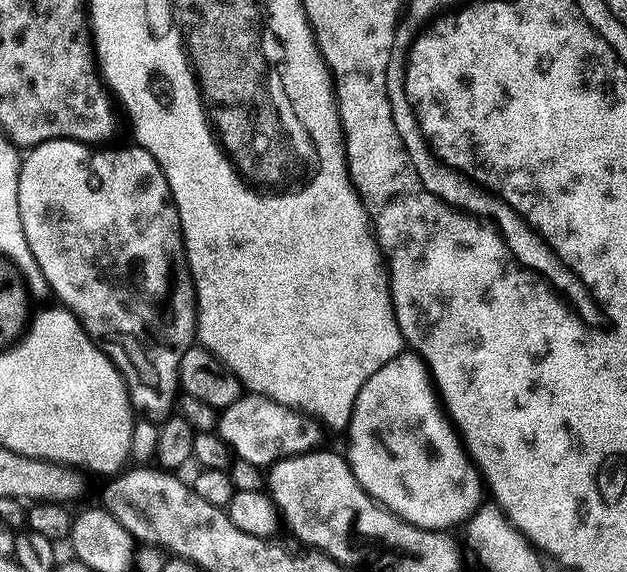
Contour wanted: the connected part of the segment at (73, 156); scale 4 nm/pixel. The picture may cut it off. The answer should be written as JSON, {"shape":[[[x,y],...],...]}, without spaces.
{"shape":[[[47,139],[45,143],[39,143],[38,146],[31,148],[20,160],[20,172],[18,173],[18,213],[22,217],[22,229],[26,233],[26,241],[30,245],[30,253],[34,253],[34,257],[38,261],[38,265],[42,269],[42,273],[46,277],[51,294],[56,294],[62,302],[65,303],[67,310],[75,315],[76,320],[82,324],[84,331],[90,337],[96,335],[104,335],[104,343],[102,342],[102,350],[108,356],[111,366],[119,371],[123,377],[125,385],[128,386],[128,398],[131,406],[137,412],[145,411],[148,415],[167,416],[173,410],[174,404],[178,399],[178,388],[180,386],[180,362],[186,353],[188,347],[193,346],[194,340],[197,338],[196,333],[196,286],[192,283],[192,274],[188,272],[188,258],[184,252],[184,234],[180,228],[180,218],[178,217],[178,209],[176,202],[172,196],[170,185],[166,181],[166,177],[162,173],[160,163],[150,154],[146,148],[139,145],[131,145],[132,147],[116,147],[113,151],[104,151],[108,149],[93,149],[89,144],[79,143],[77,139]]]}

